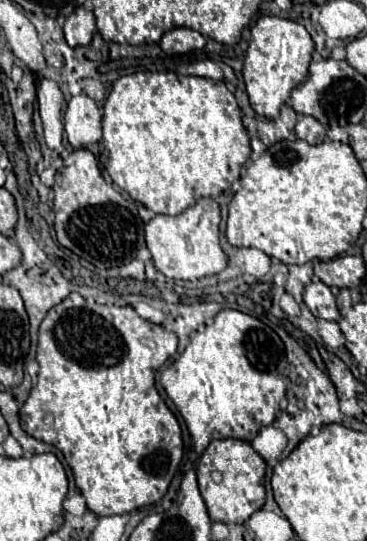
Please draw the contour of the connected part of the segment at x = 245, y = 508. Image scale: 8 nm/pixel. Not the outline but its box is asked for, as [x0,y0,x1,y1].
[197,439,265,523]

